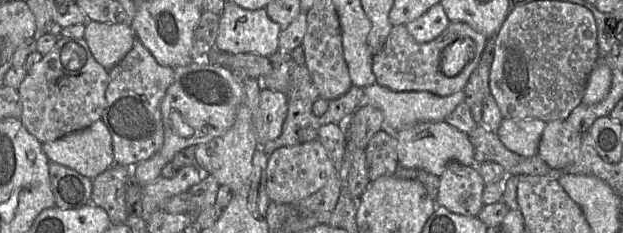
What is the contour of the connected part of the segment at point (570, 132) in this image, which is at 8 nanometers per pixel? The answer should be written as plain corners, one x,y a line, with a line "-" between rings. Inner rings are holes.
566,120
546,123
537,154
553,169
573,163
580,153
582,133

